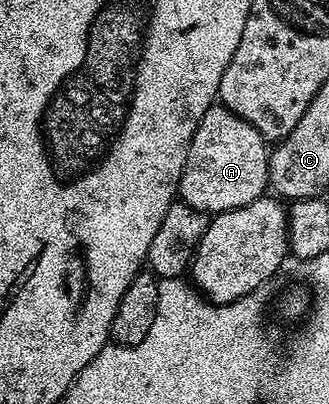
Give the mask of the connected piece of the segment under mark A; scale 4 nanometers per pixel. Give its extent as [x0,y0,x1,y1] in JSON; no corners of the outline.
[178,105,269,213]

